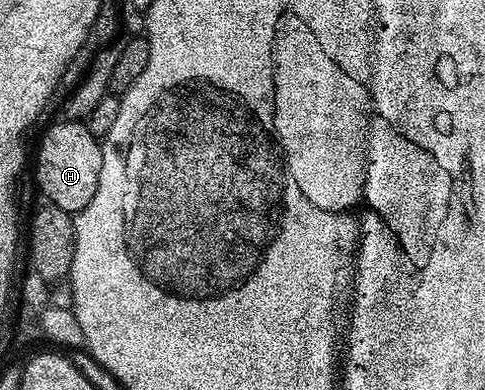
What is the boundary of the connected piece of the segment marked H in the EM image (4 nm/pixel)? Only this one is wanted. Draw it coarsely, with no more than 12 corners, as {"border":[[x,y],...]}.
{"border":[[66,118],[44,134],[34,183],[77,214],[97,194],[103,145]]}

